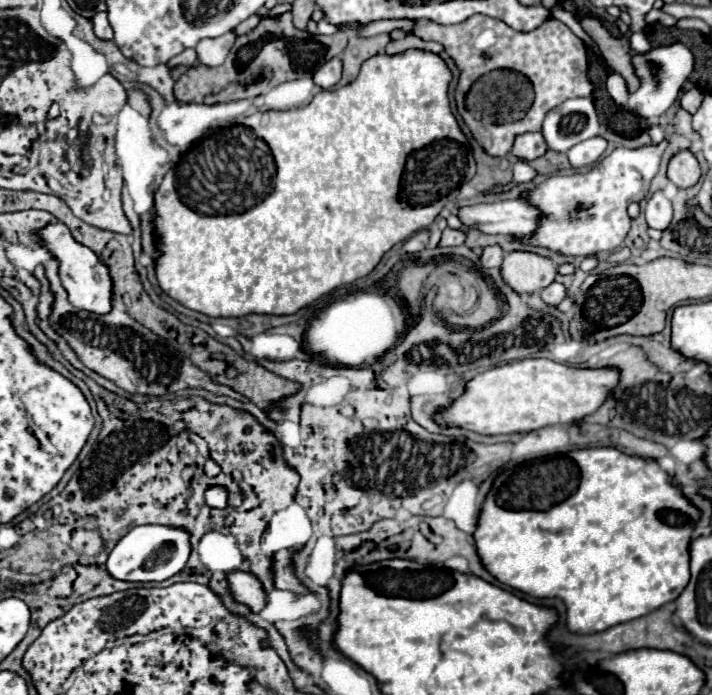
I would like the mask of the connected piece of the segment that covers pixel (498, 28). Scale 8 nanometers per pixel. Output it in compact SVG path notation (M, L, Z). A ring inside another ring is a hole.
M476 15L476 17L472 17L460 25L448 25L448 27L438 25L434 21L416 21L408 33L402 29L390 31L390 41L402 39L406 35L416 35L424 41L436 41L436 43L444 45L444 51L454 59L454 63L460 71L458 85L456 85L458 113L462 115L464 123L470 127L474 139L480 143L480 147L486 153L496 155L496 157L502 157L512 149L514 137L518 133L540 131L544 115L550 109L554 109L556 105L560 105L562 101L566 101L570 97L590 97L590 93L592 93L592 83L586 77L586 73L588 73L586 45L558 19L544 21L544 25L540 25L532 33L516 33L514 29L508 29L502 21L496 21L492 17L482 17L482 15ZM504 67L528 75L528 79L534 85L536 99L522 119L512 121L514 125L510 125L510 123L500 123L500 125L498 123L484 123L484 121L480 121L468 113L468 109L464 107L464 97L470 91L472 83L480 75L494 71L494 69L504 69Z

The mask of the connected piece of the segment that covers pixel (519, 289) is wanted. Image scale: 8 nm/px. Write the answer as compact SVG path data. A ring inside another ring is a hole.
M512 251L504 257L502 279L518 295L538 293L556 277L556 265L542 255L528 251Z

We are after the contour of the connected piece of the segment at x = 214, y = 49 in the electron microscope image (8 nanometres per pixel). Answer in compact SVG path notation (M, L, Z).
M230 31L230 33L224 33L216 39L204 39L196 45L196 53L198 53L198 61L206 67L216 67L216 65L222 65L228 51L232 49L236 41L236 33Z

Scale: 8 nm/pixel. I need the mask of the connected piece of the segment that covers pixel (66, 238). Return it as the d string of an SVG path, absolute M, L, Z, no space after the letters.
M48 223L38 231L40 241L44 247L58 259L58 275L62 281L62 287L68 293L68 301L76 309L84 309L90 313L104 315L112 307L112 281L108 277L108 267L102 265L102 261L92 253L88 247L74 241L74 237L68 233L68 227L64 223Z

